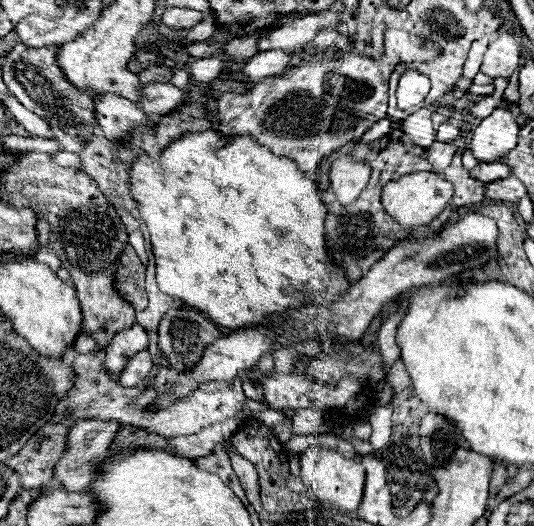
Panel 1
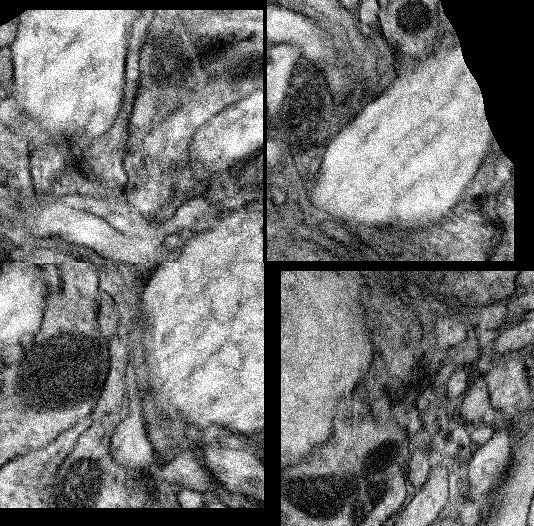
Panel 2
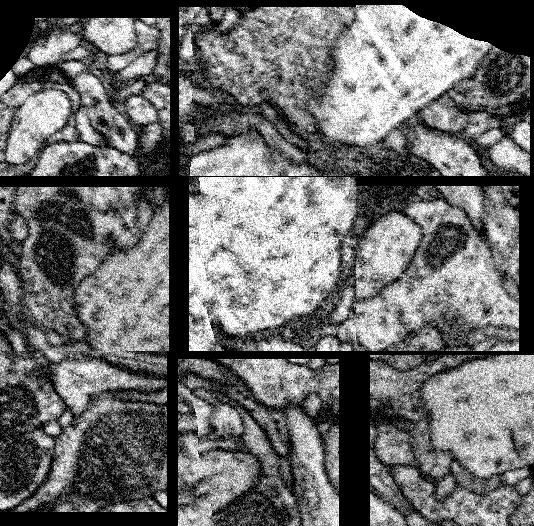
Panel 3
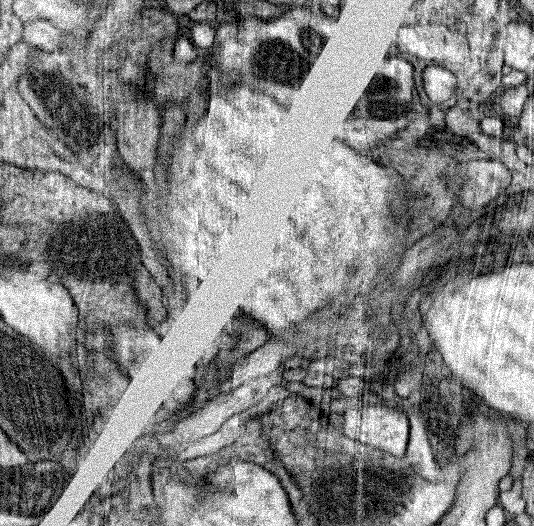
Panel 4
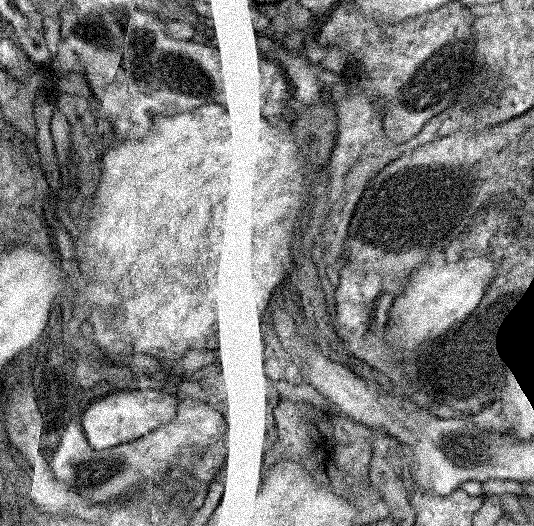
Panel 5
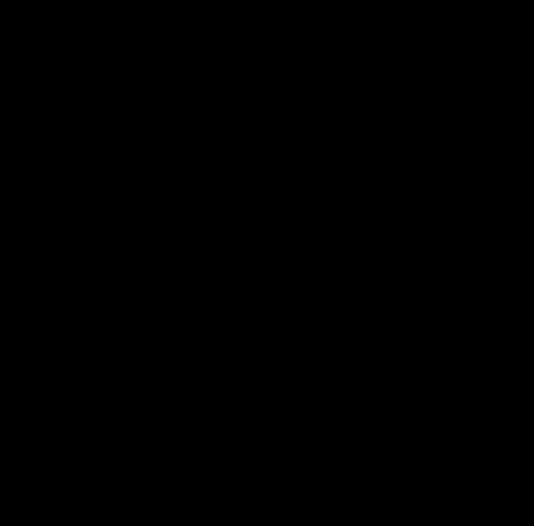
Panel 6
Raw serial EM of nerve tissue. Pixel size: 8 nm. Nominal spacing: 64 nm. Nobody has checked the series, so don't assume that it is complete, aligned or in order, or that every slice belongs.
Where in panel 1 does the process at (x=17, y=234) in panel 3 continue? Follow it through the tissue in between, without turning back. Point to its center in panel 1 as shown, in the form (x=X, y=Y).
(x=265, y=65)

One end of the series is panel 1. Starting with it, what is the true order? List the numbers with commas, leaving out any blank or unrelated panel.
1, 4, 2, 5, 3

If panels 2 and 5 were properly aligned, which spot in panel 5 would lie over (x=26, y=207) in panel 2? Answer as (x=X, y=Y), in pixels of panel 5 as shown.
(x=384, y=415)

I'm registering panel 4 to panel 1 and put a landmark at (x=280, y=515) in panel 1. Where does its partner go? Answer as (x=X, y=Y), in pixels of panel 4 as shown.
(x=321, y=469)

